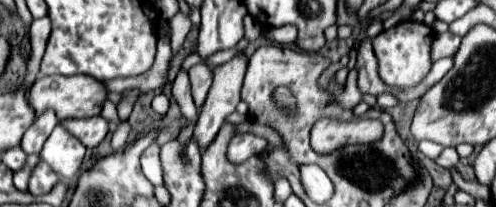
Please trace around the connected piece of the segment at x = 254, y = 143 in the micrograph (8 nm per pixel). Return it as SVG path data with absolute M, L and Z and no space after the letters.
M251 133L235 135L235 137L229 141L229 147L227 147L227 159L229 159L233 165L241 165L241 163L245 163L247 159L259 155L265 145L267 145L267 141L265 141L263 137L257 137L257 135L251 135Z

